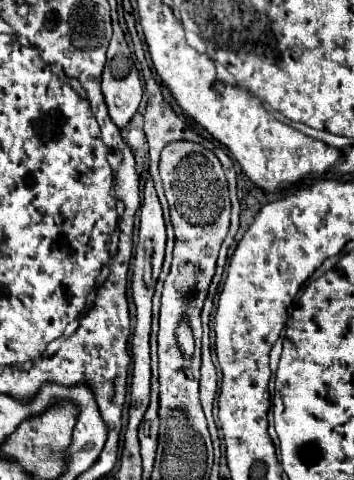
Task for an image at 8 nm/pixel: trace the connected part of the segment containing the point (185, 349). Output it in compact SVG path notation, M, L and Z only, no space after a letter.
M182 320L180 326L176 328L176 344L180 346L180 352L184 354L184 358L194 356L194 336L192 336L192 328L186 320Z

